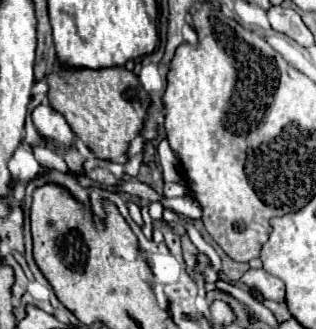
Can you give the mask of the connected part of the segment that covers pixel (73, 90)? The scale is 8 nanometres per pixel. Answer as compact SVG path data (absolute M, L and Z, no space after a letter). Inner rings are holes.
M60 61L52 63L52 71L46 75L48 81L48 103L62 113L70 129L88 145L98 159L112 159L126 163L126 151L130 141L140 133L142 121L150 103L146 89L138 77L124 67L104 69L66 69Z

